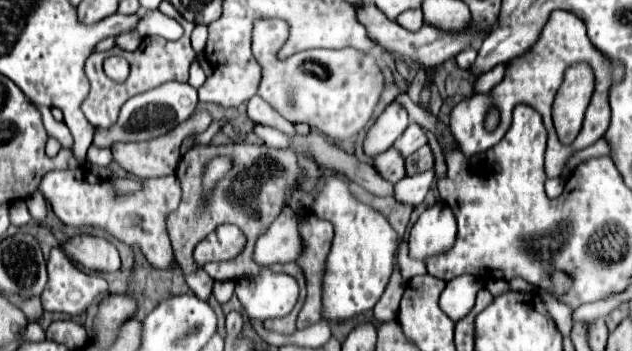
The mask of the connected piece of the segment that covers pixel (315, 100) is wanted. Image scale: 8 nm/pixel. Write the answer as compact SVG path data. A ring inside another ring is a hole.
M257 19L253 23L253 55L257 57L257 61L263 67L263 79L259 85L257 95L263 97L271 107L275 107L285 119L289 121L305 121L311 129L319 129L321 133L325 133L327 137L339 141L339 139L347 139L357 135L369 121L373 107L379 101L379 95L383 91L383 75L381 69L377 67L375 59L355 51L355 49L339 49L339 51L331 51L331 49L309 49L309 51L301 51L293 57L287 57L285 61L277 59L277 51L279 47L285 43L289 31L287 31L287 23L283 23L283 19Z

